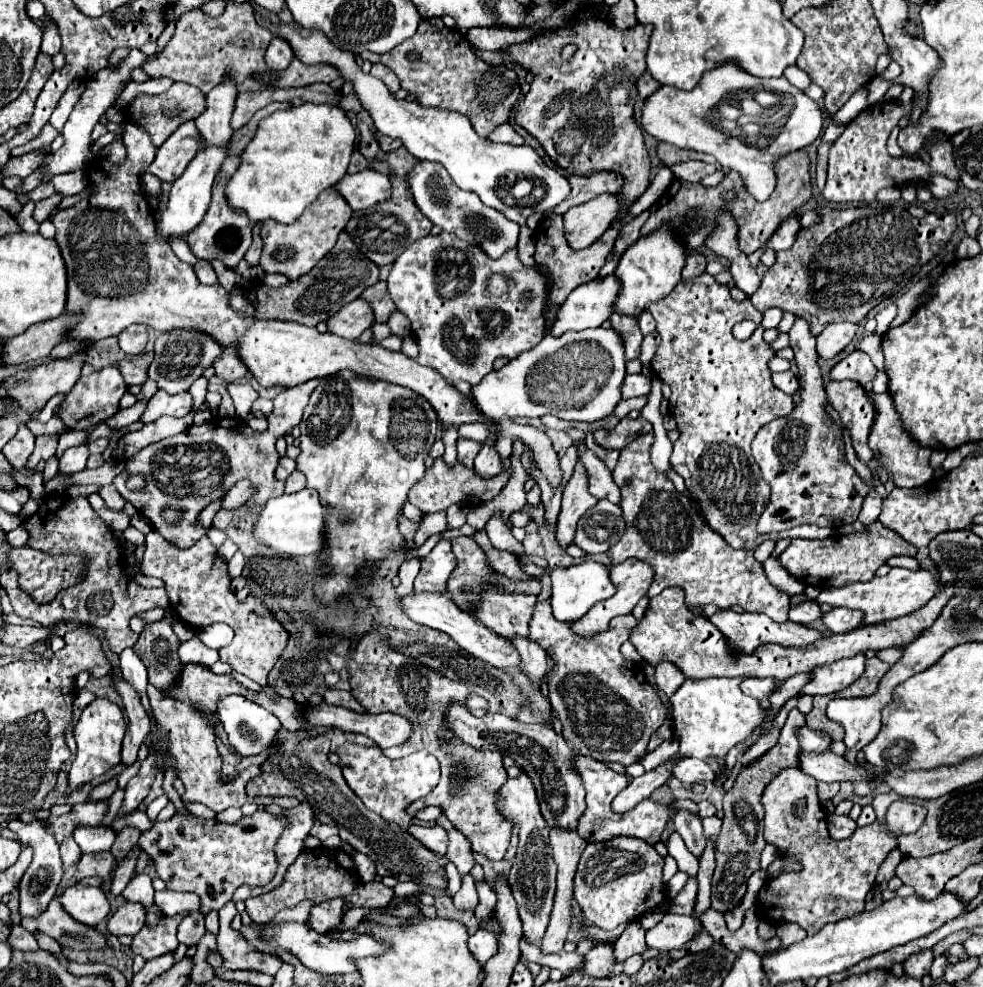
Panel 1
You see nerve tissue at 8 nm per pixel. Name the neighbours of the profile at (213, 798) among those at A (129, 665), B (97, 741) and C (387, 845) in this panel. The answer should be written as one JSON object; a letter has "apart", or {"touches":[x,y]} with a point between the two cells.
{"A":{"touches":[148,699]},"B":"apart","C":{"touches":[248,782]}}

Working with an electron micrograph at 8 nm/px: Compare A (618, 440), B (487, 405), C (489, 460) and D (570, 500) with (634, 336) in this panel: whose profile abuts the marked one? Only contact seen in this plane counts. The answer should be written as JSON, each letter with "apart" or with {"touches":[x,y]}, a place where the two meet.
{"A":"apart","B":{"touches":[621,342]},"C":"apart","D":"apart"}

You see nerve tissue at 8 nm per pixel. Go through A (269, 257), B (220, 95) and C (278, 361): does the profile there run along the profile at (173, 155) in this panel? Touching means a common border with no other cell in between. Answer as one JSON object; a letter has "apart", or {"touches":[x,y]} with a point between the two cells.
{"A":"apart","B":{"touches":[198,134]},"C":{"touches":[152,160]}}

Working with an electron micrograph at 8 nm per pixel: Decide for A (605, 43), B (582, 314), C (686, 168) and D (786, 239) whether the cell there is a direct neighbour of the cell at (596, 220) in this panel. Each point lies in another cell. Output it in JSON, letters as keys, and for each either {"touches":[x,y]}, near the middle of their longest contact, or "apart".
{"A":{"touches":[618,206]},"B":"apart","C":"apart","D":"apart"}

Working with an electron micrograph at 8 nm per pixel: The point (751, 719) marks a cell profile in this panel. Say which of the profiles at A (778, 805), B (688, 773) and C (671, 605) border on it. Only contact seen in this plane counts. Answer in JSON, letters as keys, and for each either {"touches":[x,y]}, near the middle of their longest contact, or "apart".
{"A":"apart","B":{"touches":[695,757]},"C":{"touches":[716,677]}}

